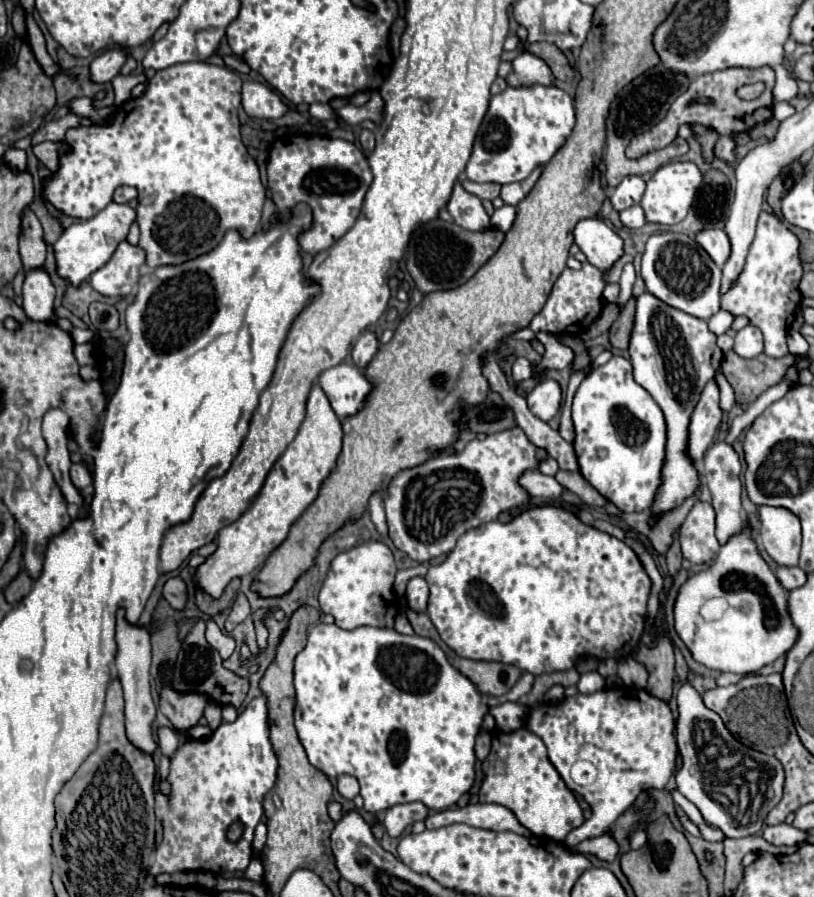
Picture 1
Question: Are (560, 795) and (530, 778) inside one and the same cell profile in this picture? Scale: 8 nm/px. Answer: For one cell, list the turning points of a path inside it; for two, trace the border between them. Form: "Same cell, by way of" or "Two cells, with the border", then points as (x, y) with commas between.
Same cell, by way of (543, 791)

